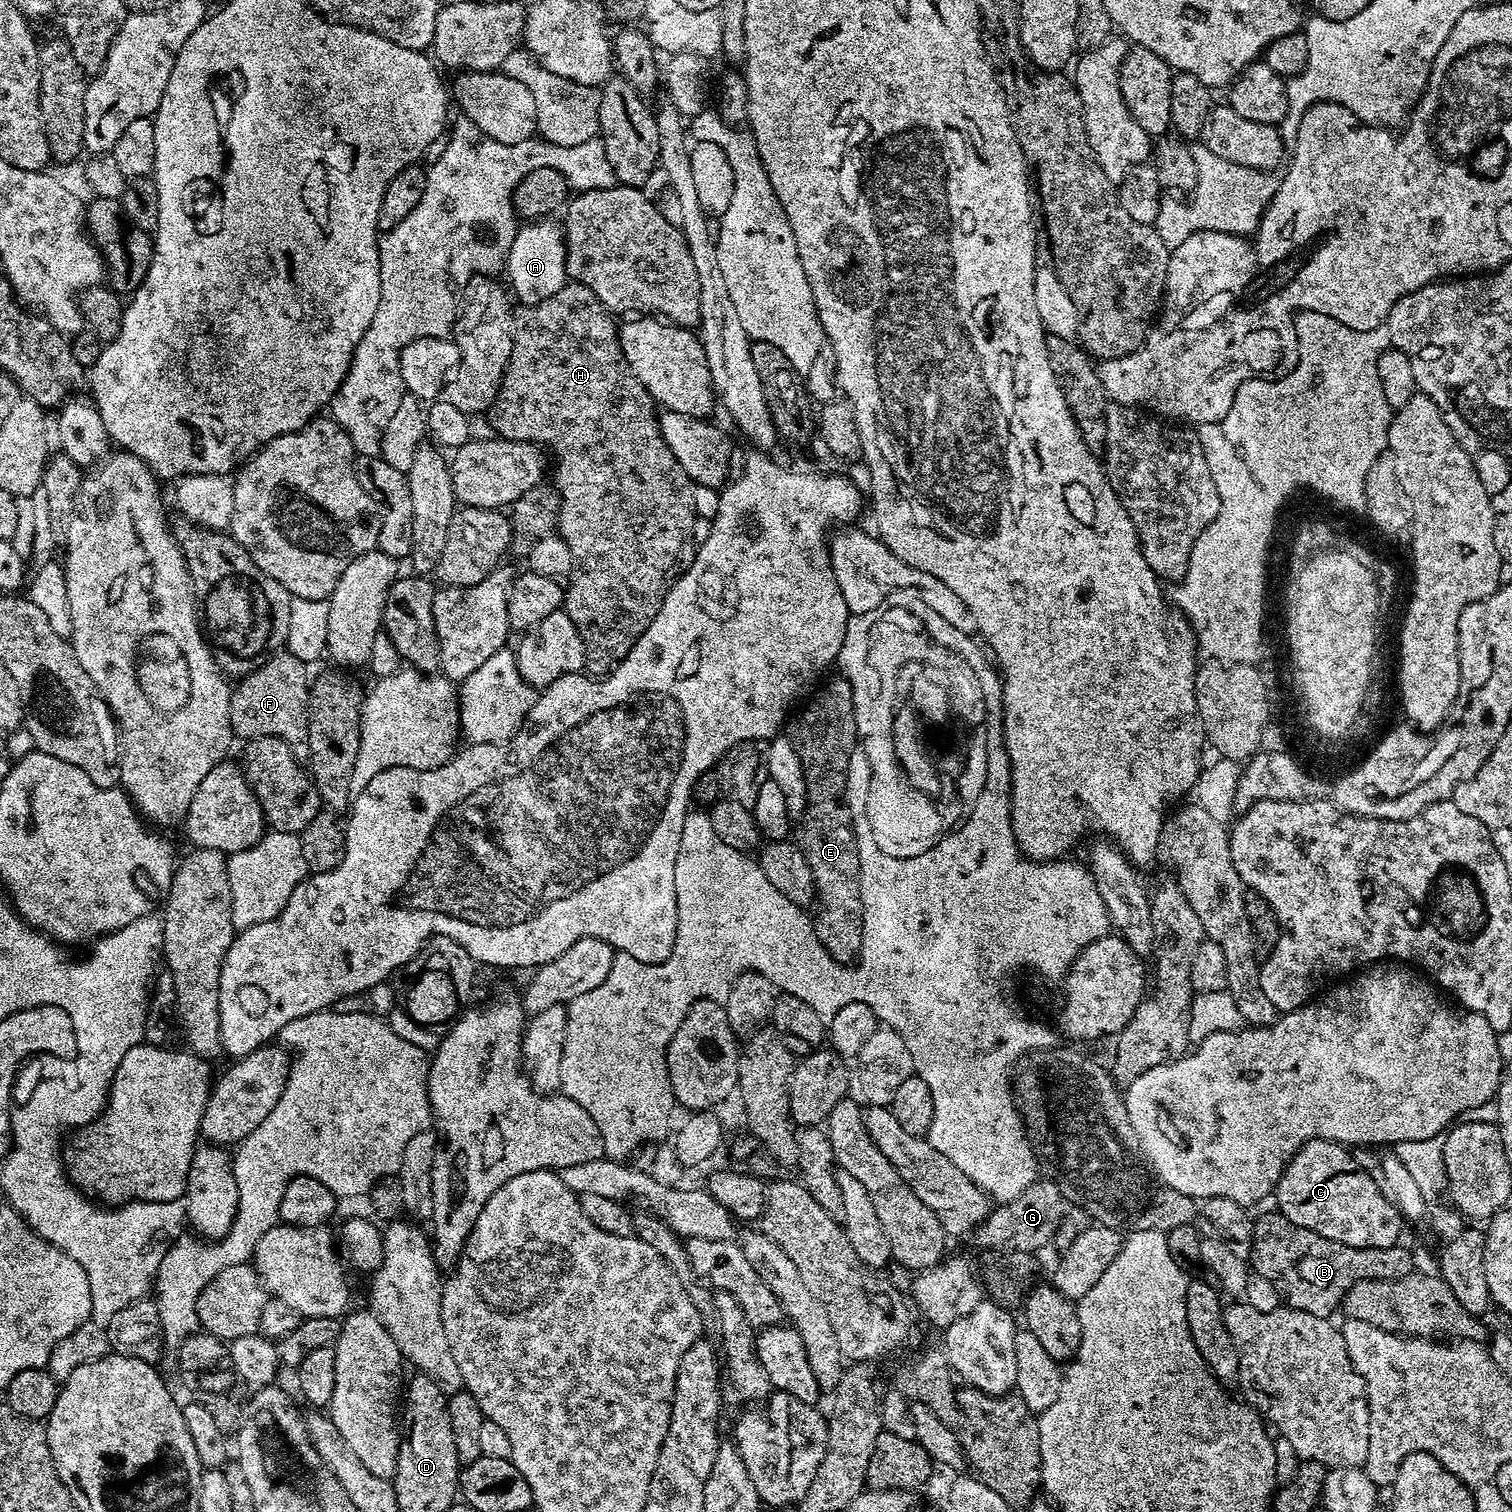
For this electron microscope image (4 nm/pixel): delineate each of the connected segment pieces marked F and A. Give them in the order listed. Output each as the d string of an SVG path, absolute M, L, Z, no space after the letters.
M286 650L271 653L263 662L257 663L252 673L232 688L230 698L230 726L233 737L241 741L256 740L259 736L273 736L282 738L286 746L295 754L297 760L304 762L308 758L308 698L310 695L310 675L308 676L309 665L305 661L294 658Z
M537 219L517 227L516 237L508 251L506 277L511 295L516 295L521 305L531 306L550 298L550 294L558 294L558 290L562 290L568 280L568 271L564 265L564 229L557 221L555 224L554 220Z

